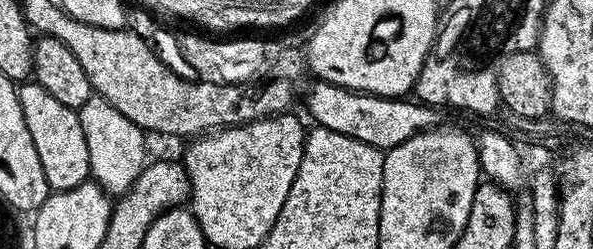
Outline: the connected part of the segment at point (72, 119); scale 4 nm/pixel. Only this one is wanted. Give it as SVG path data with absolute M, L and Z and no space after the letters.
M35 80L18 85L17 95L19 108L23 108L23 120L27 120L27 132L31 132L35 152L39 152L43 176L47 176L50 191L70 190L90 181L87 136L83 136L80 113L67 108L67 104L59 104L59 100L55 100L55 96Z

